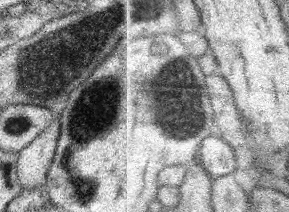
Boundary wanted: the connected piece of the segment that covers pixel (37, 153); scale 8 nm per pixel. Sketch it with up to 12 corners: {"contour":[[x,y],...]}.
{"contour":[[57,118],[18,152],[22,190],[44,188],[60,136]]}

